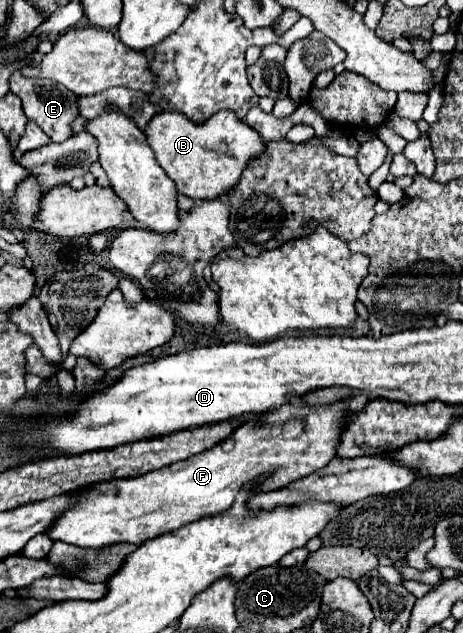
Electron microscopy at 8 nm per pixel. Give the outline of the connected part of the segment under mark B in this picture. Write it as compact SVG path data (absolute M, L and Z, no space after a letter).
M230 110L216 112L204 124L194 124L180 112L158 112L148 124L146 136L158 164L174 180L178 192L192 200L214 200L226 194L238 184L246 164L266 152L262 136Z

